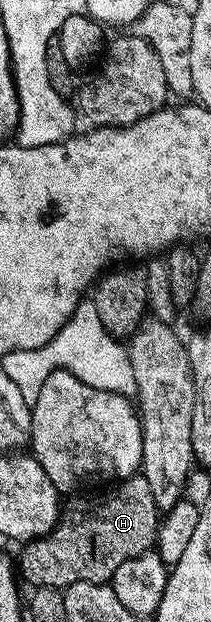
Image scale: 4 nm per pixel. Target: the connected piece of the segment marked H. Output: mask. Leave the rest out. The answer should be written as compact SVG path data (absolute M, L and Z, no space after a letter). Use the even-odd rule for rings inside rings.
M138 473L120 480L114 487L117 487L114 491L93 495L90 499L66 498L53 531L20 548L19 575L29 582L30 588L64 589L76 583L108 584L123 561L154 550L159 510L147 481Z

